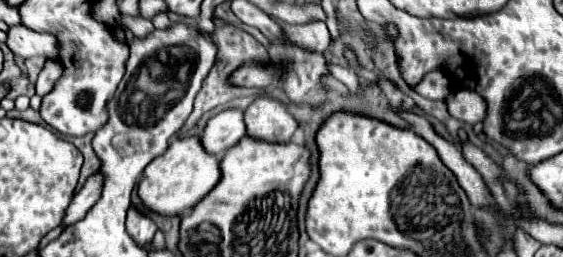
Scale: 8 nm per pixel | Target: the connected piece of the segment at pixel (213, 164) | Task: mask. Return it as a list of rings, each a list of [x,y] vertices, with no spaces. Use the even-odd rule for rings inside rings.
[[[178,137],[168,145],[162,157],[156,157],[142,173],[138,195],[142,203],[160,215],[182,215],[204,199],[218,185],[220,159],[202,147],[200,137]]]

